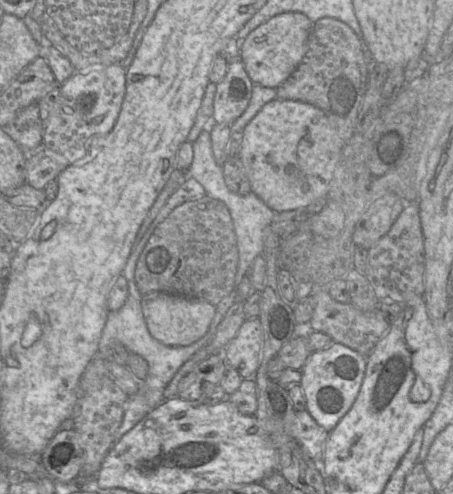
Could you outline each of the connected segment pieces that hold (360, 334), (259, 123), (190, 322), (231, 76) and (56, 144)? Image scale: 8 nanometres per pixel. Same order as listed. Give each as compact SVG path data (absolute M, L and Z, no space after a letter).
M314 286L311 296L315 300L315 308L308 325L309 331L325 333L333 342L341 343L366 357L389 331L391 324L384 318L379 308L364 312L352 303L340 303L330 296L327 286Z
M275 98L266 103L240 134L240 154L251 192L275 213L306 209L324 200L345 143L318 107Z
M160 291L142 295L141 305L150 334L167 346L189 346L198 341L207 333L216 311L205 300Z
M241 59L228 64L225 77L216 84L212 122L230 125L240 117L249 104L253 85Z
M121 64L108 66L91 65L74 74L60 86L60 94L56 107L43 122L43 145L55 153L63 156L69 164L86 156L86 141L93 135L108 134L114 127L119 115L125 94L126 69Z

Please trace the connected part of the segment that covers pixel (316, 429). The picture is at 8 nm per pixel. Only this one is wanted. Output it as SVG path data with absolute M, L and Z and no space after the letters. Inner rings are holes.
M307 410L296 411L293 424L289 427L289 435L302 447L313 460L324 460L324 448L329 432L312 418Z

